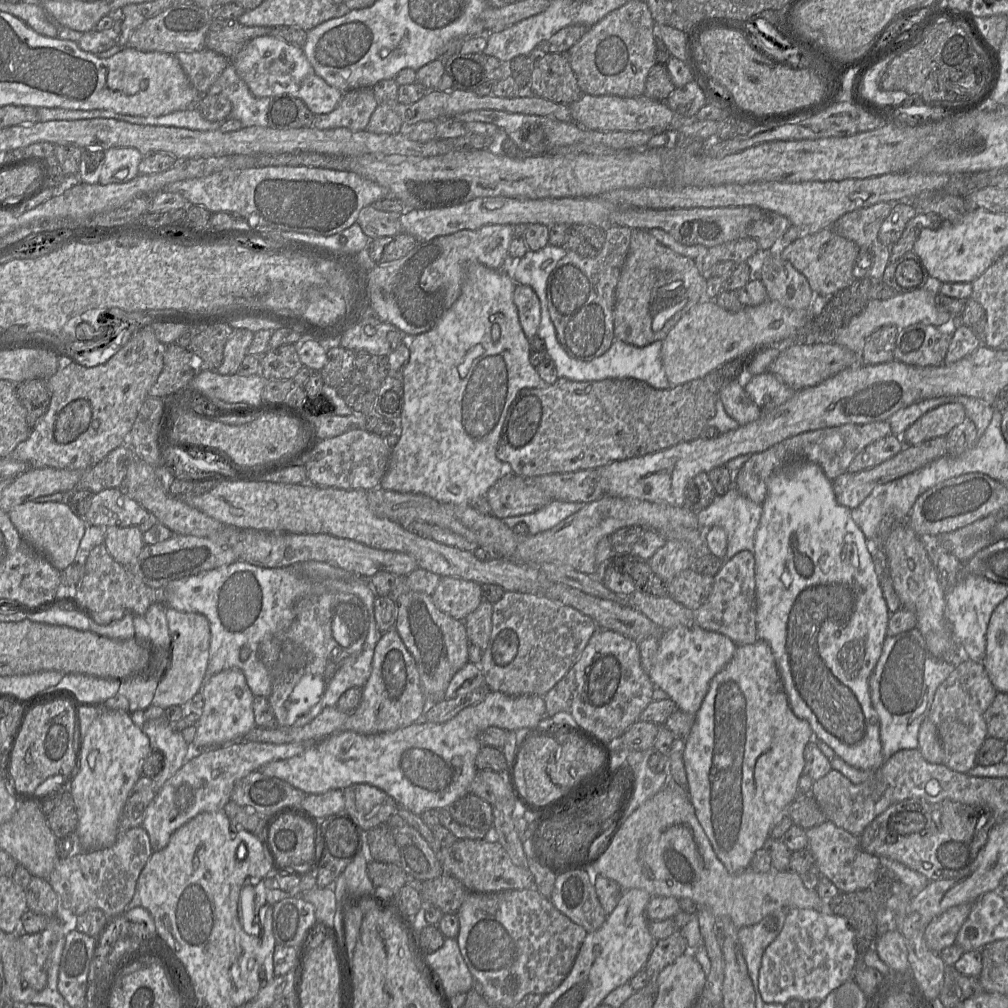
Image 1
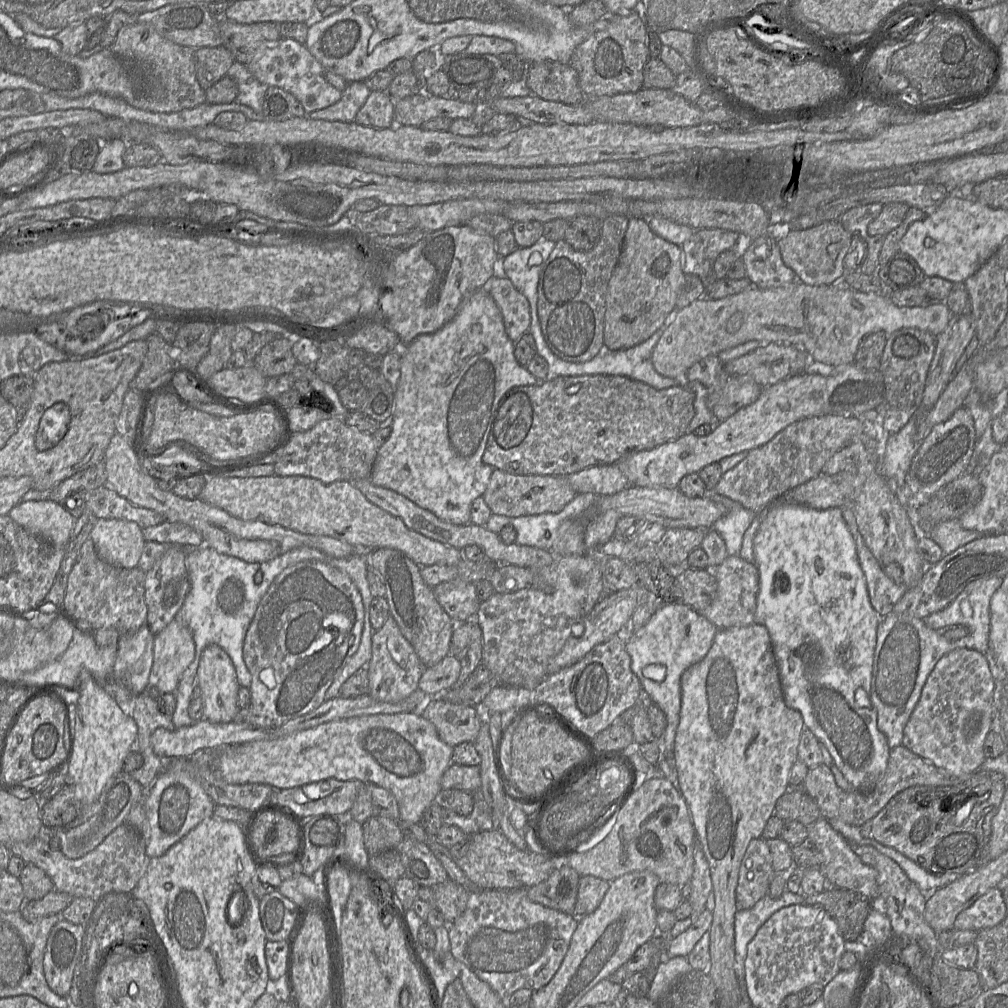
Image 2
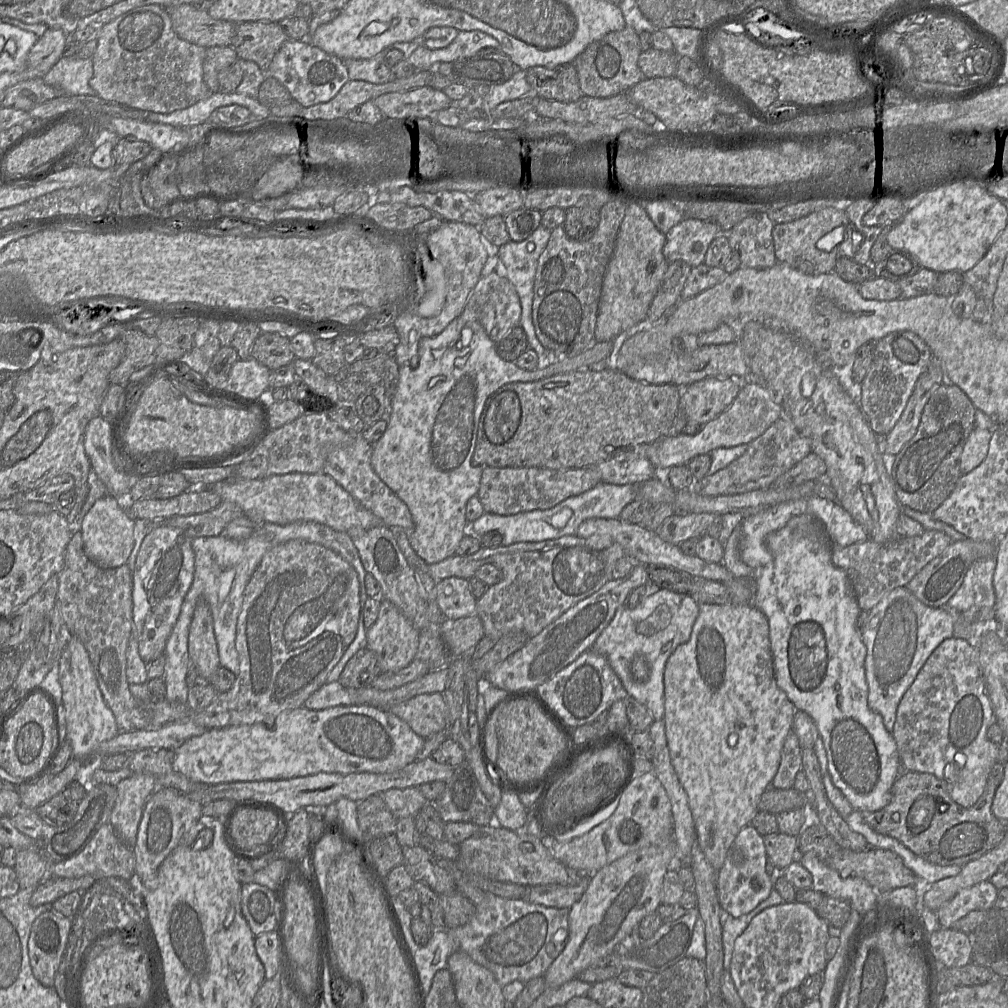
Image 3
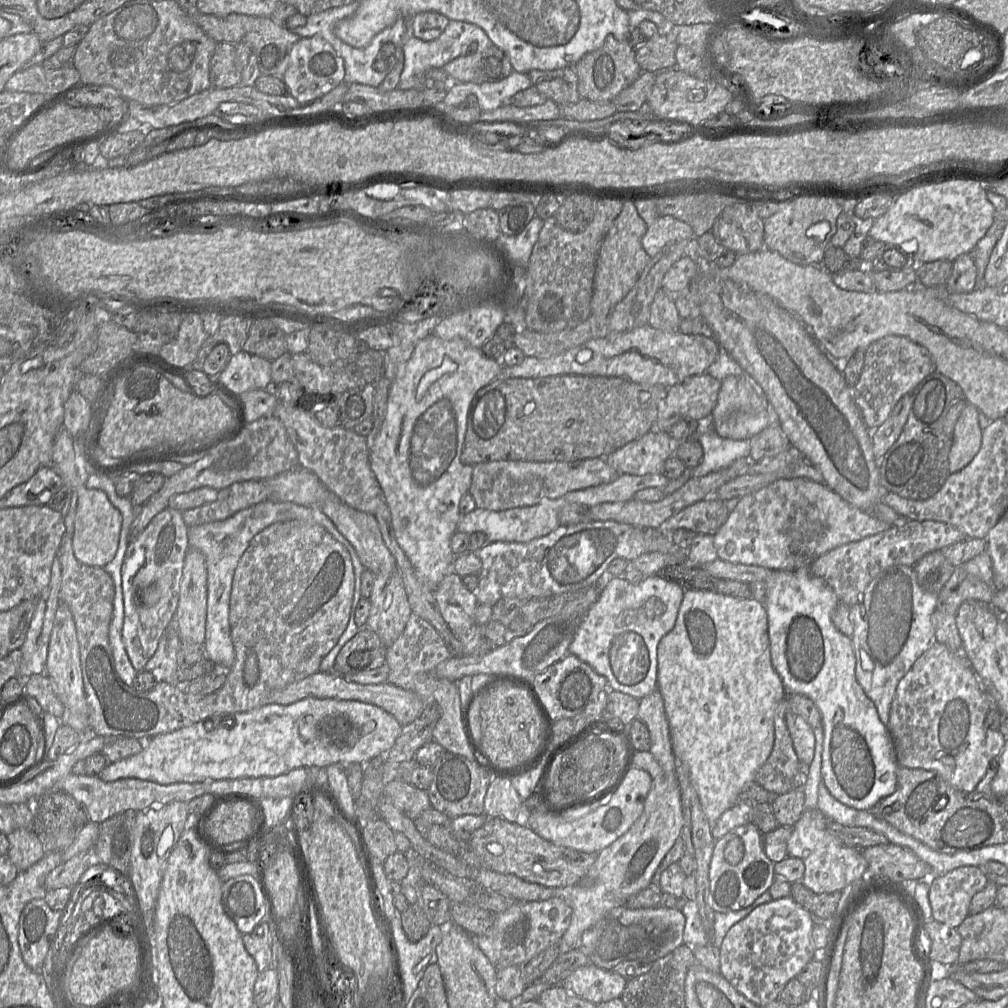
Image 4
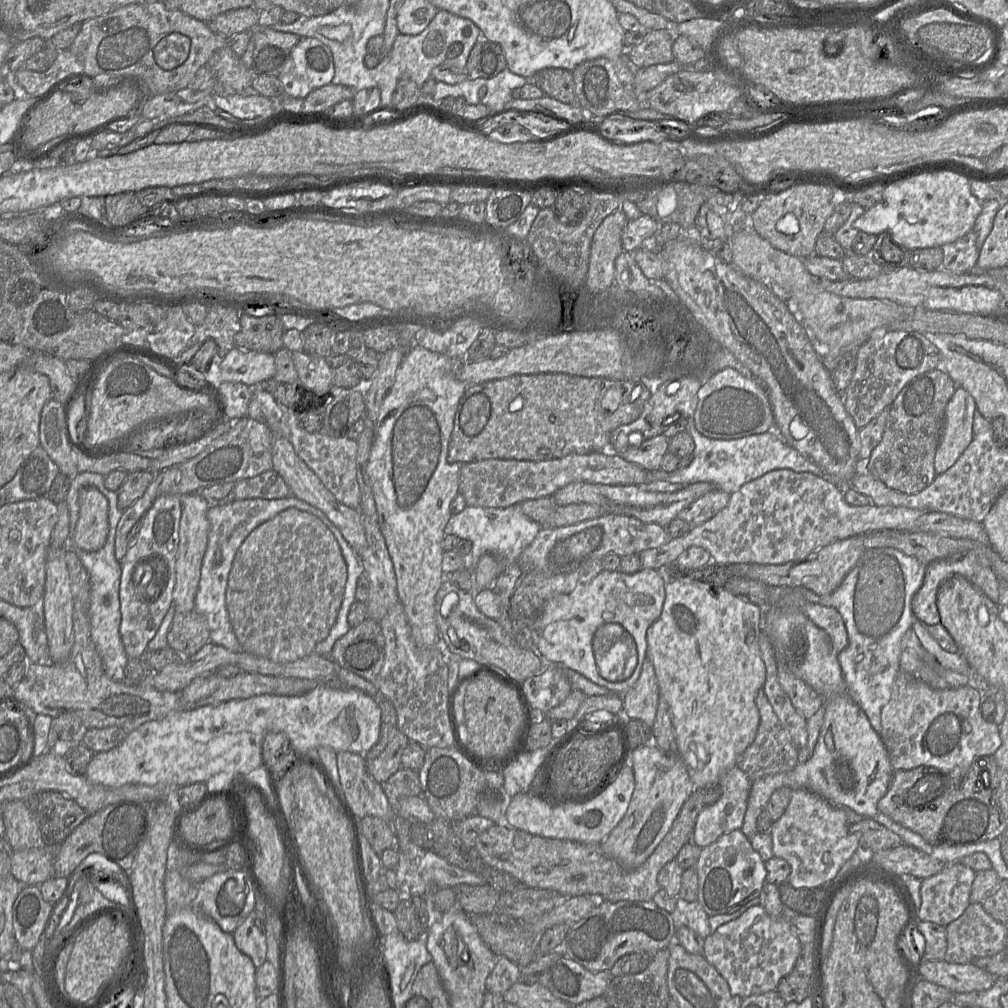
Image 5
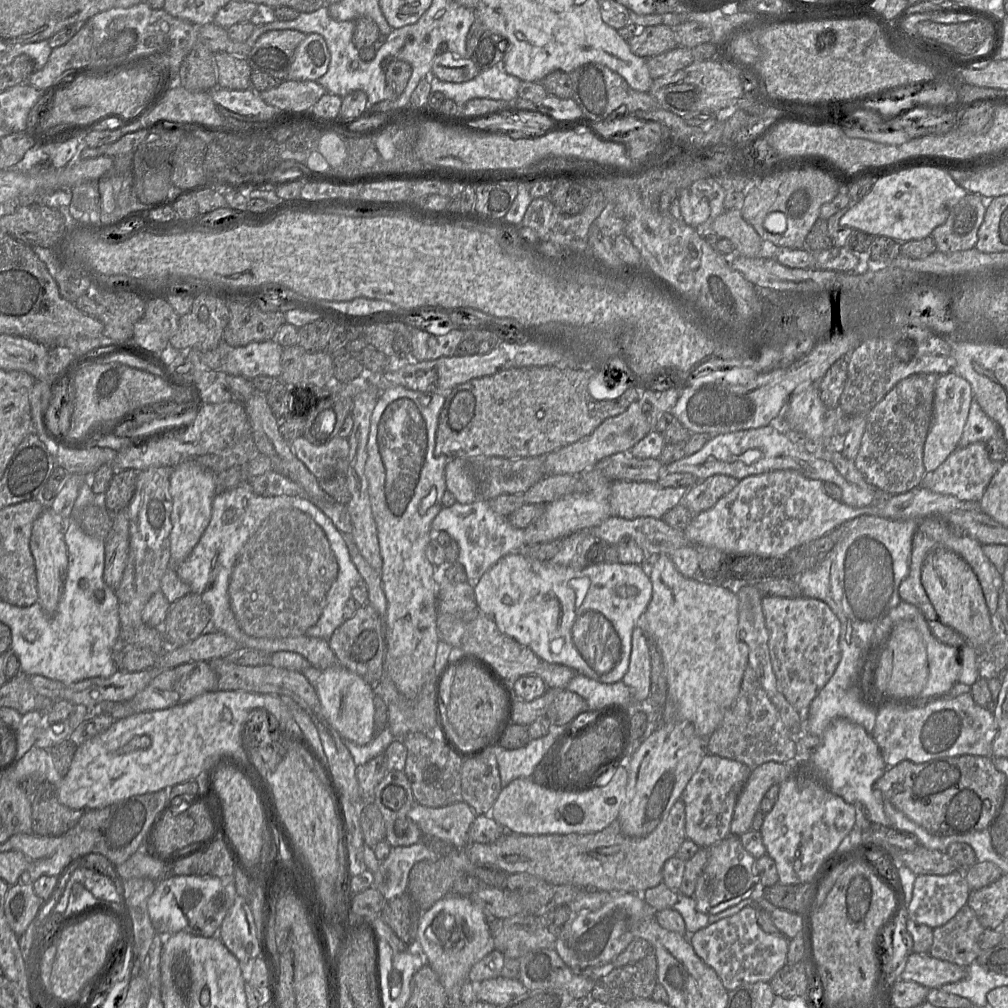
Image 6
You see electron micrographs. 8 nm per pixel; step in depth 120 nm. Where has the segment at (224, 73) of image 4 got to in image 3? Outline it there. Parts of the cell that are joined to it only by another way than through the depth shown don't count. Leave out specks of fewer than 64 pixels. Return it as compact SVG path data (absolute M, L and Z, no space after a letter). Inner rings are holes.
M231 45L206 48L203 63L203 78L211 92L218 92L222 74L229 69L237 59L238 55Z

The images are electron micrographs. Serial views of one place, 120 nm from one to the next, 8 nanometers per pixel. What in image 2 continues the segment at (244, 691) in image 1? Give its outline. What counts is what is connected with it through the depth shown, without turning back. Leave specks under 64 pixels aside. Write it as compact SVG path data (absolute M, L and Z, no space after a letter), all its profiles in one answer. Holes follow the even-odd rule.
M218 645L203 650L197 667L198 688L204 703L204 719L233 722L238 711L239 683L228 654Z

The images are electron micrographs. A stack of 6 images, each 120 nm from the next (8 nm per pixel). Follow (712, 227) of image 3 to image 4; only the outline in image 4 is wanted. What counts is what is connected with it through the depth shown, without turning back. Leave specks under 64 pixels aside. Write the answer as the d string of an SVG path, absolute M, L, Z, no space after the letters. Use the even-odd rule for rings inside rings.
M659 216L648 226L642 238L642 246L651 258L657 255L668 243L689 240L694 237L692 228L672 216Z

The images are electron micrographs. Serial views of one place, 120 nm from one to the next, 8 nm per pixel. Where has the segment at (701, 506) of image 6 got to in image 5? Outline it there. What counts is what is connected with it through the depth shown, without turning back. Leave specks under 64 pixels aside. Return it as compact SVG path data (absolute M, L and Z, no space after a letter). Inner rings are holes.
M716 488L685 507L677 514L677 518L689 523L692 527L710 520L719 511L725 508L730 500L730 495Z

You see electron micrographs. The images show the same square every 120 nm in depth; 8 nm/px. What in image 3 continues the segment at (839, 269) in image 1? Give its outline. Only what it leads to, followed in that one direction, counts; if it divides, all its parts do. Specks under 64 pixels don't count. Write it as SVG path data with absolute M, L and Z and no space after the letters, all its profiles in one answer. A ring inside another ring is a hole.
M835 207L815 211L791 222L776 223L772 231L775 256L778 262L788 264L806 275L831 273L834 271L839 247L845 239L849 223L844 210Z

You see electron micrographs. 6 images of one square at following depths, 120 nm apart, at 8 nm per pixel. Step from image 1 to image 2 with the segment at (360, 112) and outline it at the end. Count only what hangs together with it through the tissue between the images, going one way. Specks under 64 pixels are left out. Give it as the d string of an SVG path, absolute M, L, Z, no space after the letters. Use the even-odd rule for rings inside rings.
M365 81L350 82L336 103L313 111L308 116L316 120L354 122L357 112L365 104L371 91Z

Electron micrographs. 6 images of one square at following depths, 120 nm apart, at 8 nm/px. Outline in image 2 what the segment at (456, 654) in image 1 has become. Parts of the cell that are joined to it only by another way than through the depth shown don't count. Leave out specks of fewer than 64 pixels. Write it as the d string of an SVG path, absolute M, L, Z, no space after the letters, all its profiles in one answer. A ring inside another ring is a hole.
M375 548L367 553L368 568L380 575L385 588L392 618L398 624L403 636L415 649L425 667L432 667L450 653L455 622L443 610L421 574L420 566L402 552L391 548Z

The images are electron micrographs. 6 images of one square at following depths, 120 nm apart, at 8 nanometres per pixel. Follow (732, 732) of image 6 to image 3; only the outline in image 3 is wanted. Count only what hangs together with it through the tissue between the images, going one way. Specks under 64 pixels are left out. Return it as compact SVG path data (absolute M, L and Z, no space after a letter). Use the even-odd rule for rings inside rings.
M792 730L785 738L781 760L771 785L778 789L790 789L794 786L795 777L802 768L802 748L795 732Z

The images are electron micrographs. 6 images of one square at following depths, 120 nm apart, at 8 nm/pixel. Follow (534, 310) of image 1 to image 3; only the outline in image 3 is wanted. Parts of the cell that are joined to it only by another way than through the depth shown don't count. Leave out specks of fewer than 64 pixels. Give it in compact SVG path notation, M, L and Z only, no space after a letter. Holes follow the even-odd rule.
M491 272L484 275L470 294L467 304L461 313L462 318L478 321L487 335L495 343L500 342L508 332L520 324L521 303L514 285L503 275L503 272Z

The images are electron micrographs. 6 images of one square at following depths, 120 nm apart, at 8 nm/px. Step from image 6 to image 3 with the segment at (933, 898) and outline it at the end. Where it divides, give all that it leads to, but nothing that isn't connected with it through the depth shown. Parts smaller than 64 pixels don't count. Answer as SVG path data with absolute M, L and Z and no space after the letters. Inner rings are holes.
M990 880L982 881L960 890L951 900L936 911L938 922L943 928L952 925L973 910L989 910L994 907L998 889Z

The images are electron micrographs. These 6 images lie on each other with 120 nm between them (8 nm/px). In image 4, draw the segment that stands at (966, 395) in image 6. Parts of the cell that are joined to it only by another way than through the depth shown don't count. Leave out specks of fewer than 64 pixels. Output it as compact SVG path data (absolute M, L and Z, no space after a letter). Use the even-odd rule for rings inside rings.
M968 403L959 416L949 452L949 470L958 472L977 455L982 444L982 428L979 426L978 410Z

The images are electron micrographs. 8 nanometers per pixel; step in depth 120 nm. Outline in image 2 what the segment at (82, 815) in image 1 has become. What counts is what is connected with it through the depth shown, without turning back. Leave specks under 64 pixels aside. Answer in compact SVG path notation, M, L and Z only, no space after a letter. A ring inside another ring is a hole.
M88 673L81 674L78 680L78 684L76 687L77 691L77 705L76 705L76 720L75 720L75 731L74 731L74 738L72 742L72 749L71 749L71 758L68 763L67 773L68 773L68 785L71 785L73 787L73 790L77 796L77 798L80 800L83 806L89 806L92 803L94 803L98 797L100 796L103 788L107 784L107 782L122 772L122 766L125 757L128 755L128 753L131 751L132 747L135 745L137 735L138 735L138 729L135 721L129 716L124 710L122 710L116 701L113 699L111 695L108 694L108 692L104 689L104 684L98 682L92 675Z

